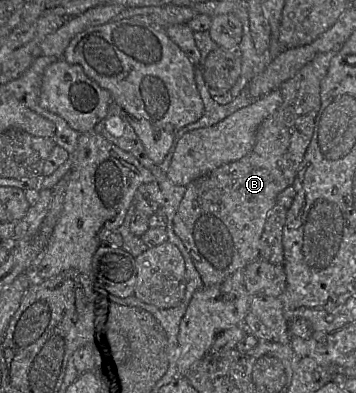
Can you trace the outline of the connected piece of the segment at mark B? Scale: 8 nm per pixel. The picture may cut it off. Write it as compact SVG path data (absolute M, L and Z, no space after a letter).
M328 51L317 54L292 78L281 84L278 90L282 96L282 103L260 124L256 131L254 146L247 155L214 169L186 186L184 196L173 218L173 228L186 246L204 286L223 282L235 271L245 269L249 263L260 256L259 241L267 216L277 204L278 194L293 185L311 142L315 120L321 106L321 82L328 72L330 61L335 53L336 51Z

